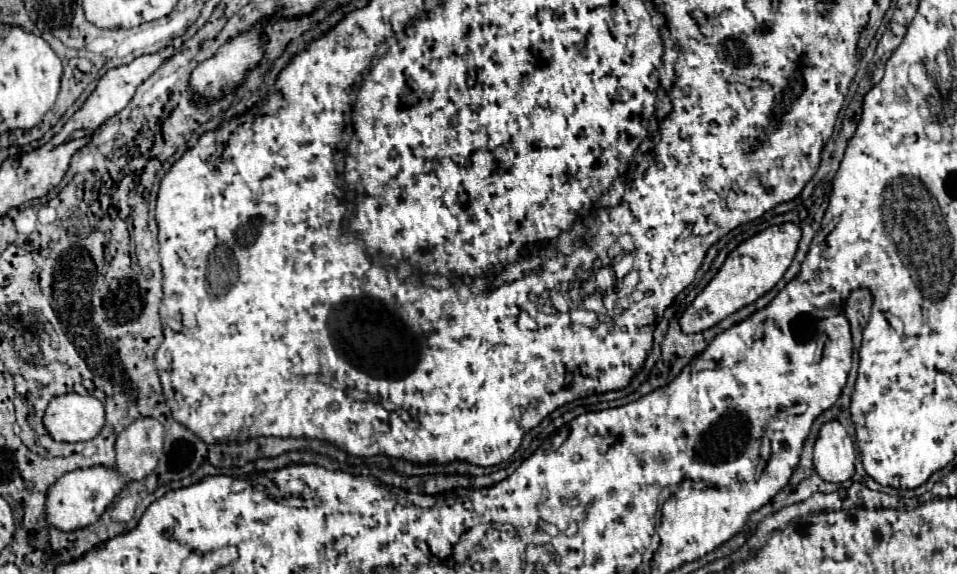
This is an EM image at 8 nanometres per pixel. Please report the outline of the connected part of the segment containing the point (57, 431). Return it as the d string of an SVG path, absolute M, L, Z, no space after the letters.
M59 395L49 403L43 425L55 441L89 441L97 437L105 425L103 403L91 395Z

